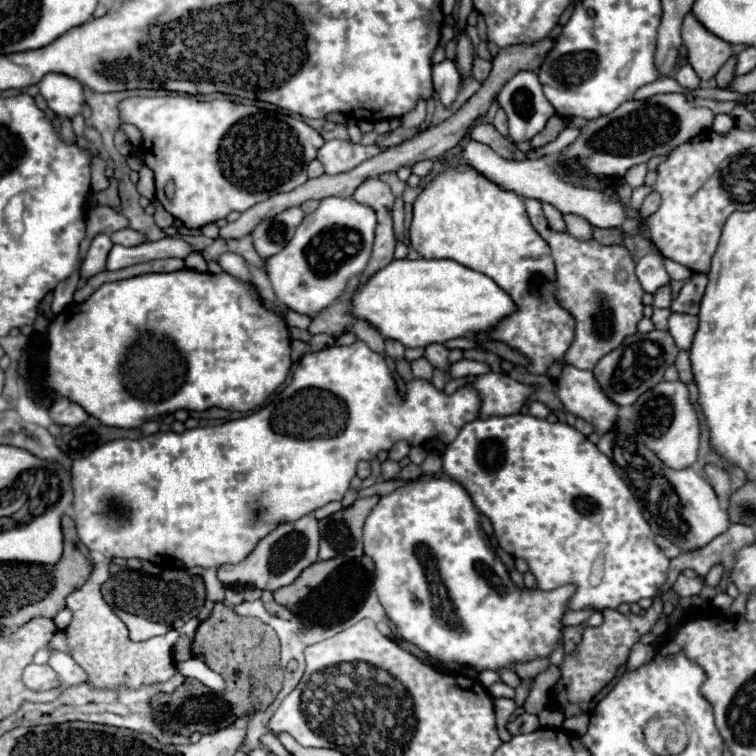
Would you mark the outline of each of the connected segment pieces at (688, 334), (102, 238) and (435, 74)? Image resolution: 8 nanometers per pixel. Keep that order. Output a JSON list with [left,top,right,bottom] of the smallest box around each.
[[668,313,698,349],[82,235,112,277],[432,59,462,107]]

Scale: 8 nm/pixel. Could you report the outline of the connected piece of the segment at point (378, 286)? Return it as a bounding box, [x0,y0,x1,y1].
[346,259,514,347]

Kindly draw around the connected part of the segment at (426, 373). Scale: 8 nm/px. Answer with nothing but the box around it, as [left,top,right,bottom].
[412,357,434,381]

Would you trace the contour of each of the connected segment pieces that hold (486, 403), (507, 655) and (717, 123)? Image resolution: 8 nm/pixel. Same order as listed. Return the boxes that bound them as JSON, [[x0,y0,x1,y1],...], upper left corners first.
[[470,373,532,419],[364,477,572,671],[712,115,734,135]]

